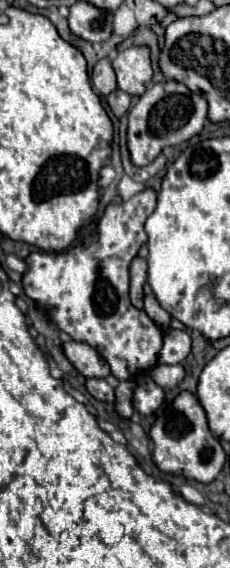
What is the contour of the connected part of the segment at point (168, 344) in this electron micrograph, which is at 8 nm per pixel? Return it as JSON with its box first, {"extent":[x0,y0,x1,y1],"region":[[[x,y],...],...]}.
{"extent":[159,329,191,363],"region":[[[171,329],[165,337],[163,337],[163,349],[159,355],[159,363],[181,363],[191,351],[191,337],[187,335],[187,331],[177,331]]]}

